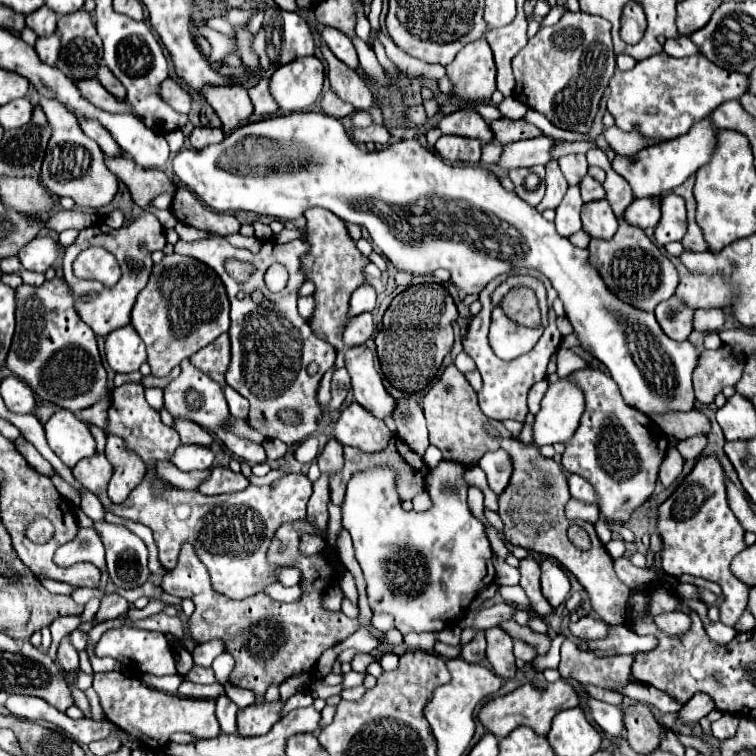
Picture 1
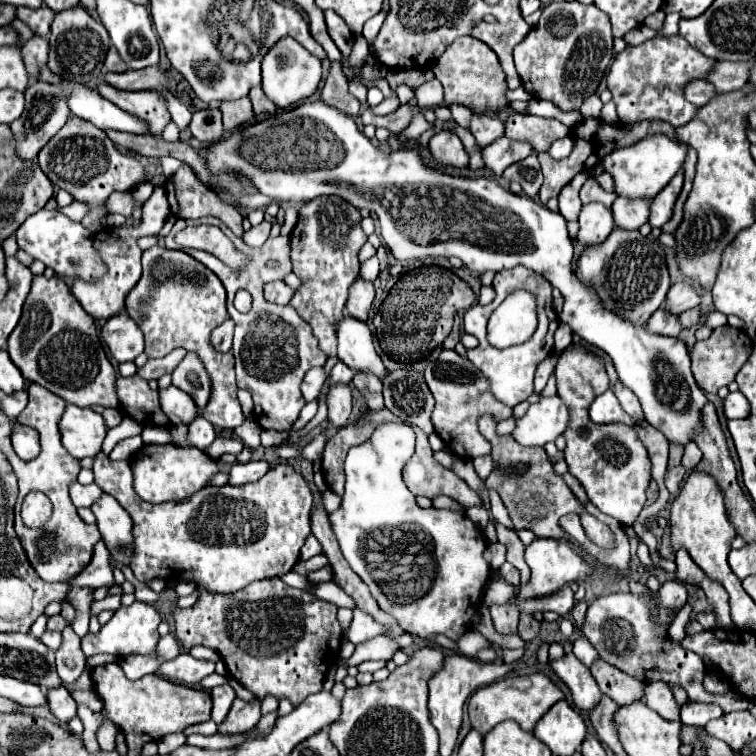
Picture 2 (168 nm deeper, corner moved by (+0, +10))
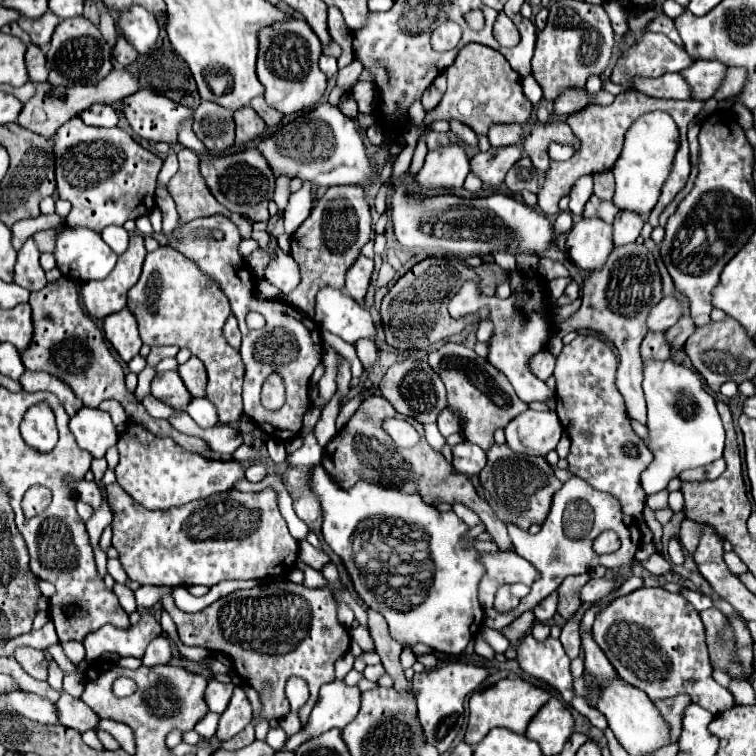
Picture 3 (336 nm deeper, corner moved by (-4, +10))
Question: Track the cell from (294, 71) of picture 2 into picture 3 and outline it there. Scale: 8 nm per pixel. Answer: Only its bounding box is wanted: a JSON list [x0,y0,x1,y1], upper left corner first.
[257,18,327,116]

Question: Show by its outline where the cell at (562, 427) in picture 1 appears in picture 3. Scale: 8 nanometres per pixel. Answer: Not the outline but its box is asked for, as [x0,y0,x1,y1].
[505,410,563,456]

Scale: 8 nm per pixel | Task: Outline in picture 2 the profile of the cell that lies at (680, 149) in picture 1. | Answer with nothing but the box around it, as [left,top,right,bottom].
[603,134,689,198]

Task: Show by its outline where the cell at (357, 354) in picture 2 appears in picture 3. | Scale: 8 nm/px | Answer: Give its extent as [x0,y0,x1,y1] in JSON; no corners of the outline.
[315,288,375,344]

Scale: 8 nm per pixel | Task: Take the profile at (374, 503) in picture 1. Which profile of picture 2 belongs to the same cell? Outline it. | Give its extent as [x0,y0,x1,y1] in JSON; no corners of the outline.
[329,424,491,642]

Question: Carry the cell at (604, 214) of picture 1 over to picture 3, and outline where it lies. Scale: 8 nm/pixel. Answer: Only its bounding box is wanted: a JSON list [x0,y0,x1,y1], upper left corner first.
[565,218,613,272]

